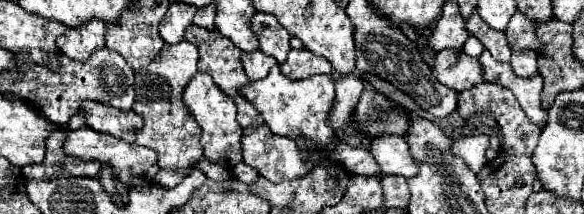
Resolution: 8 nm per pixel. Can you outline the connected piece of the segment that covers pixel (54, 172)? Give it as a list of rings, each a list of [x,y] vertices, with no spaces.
[[[56,128],[50,132],[46,140],[46,158],[38,166],[26,166],[22,168],[26,178],[32,180],[56,180],[62,176],[96,176],[100,172],[98,162],[82,162],[80,158],[70,158],[62,152],[62,142],[66,140],[66,132],[62,128]]]

